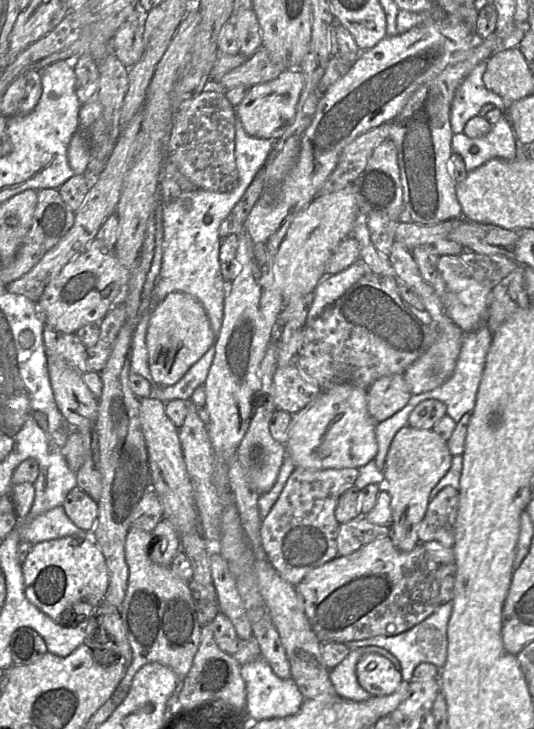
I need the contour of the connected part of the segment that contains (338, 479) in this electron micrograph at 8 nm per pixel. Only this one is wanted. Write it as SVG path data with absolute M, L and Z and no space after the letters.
M296 467L294 471L289 476L281 494L279 495L277 501L273 505L269 514L264 520L262 520L261 526L261 541L263 549L267 554L267 559L272 564L274 569L279 573L282 579L284 579L289 584L296 586L310 571L325 564L326 562L334 559L337 555L337 536L339 532L340 523L335 517L335 507L339 498L339 495L343 490L354 486L354 483L358 476L357 468L344 468L344 469L322 469L322 470L309 470L302 467Z

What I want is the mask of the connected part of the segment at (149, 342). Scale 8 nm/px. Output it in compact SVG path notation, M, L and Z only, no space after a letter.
M182 293L168 294L152 311L148 323L146 345L153 381L160 387L177 383L209 349L213 332L201 303Z

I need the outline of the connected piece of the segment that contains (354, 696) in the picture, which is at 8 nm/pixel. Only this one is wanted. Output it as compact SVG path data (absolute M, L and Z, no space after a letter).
M366 646L351 649L346 658L329 672L329 678L338 696L356 702L365 701L372 696L361 687L356 676L356 665L360 658L367 653L378 653L386 657L401 673L401 665L398 659L382 647Z

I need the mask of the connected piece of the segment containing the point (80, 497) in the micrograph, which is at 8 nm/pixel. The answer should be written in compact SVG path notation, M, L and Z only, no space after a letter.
M78 486L73 488L62 507L71 521L85 532L92 532L98 518L98 504Z

